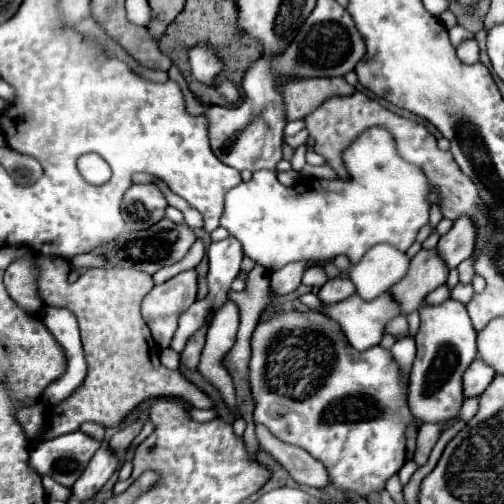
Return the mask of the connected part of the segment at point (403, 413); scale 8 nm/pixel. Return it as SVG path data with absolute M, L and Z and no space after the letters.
M271 313L269 321L259 323L251 337L249 383L255 399L253 421L263 423L281 441L293 443L321 461L331 477L325 491L335 503L351 503L351 493L367 499L367 495L383 491L387 479L405 465L407 427L419 425L419 421L409 413L407 381L401 365L381 345L363 353L355 351L335 321L323 313Z

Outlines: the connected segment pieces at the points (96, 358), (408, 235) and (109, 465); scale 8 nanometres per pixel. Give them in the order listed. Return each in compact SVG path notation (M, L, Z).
M37 255L37 271L39 299L49 307L65 307L77 317L87 361L85 381L65 401L47 407L47 429L43 439L77 431L87 421L103 427L117 427L133 407L149 397L171 395L181 397L199 409L213 407L213 399L185 379L179 369L167 369L159 363L159 345L153 341L149 327L139 313L141 299L155 285L149 273L91 267L75 283L67 283L67 261L45 255Z
M383 127L367 129L361 133L353 145L343 155L345 167L351 175L349 181L317 181L319 187L313 185L279 185L275 179L275 171L255 171L251 181L237 185L225 195L225 213L221 217L221 227L225 227L233 237L243 245L243 253L251 257L255 263L265 269L281 269L291 261L313 261L323 263L327 259L335 259L337 255L347 255L351 263L357 263L367 249L377 243L389 243L401 251L407 251L419 227L429 221L429 183L421 169L403 161L395 151L395 141Z
M103 443L103 447L89 461L87 469L83 471L83 475L71 487L73 489L73 497L77 501L91 499L107 483L107 479L113 475L117 465L119 465L119 455L113 453L107 447L107 443Z

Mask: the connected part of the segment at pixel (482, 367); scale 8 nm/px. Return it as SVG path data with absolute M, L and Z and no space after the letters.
M475 359L469 365L469 369L465 369L465 377L463 377L465 399L481 395L487 389L487 385L493 381L493 377L495 377L495 371L489 365L485 365L483 361Z

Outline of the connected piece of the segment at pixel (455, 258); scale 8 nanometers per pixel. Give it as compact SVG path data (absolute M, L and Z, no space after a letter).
M461 215L453 223L451 231L439 239L437 251L443 257L443 261L447 263L447 267L453 269L473 253L475 241L477 241L477 225L475 225L473 217Z

